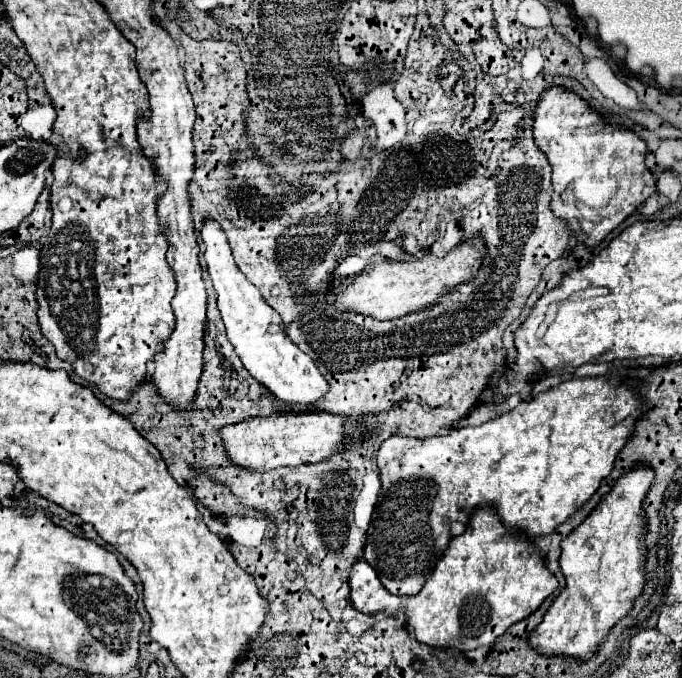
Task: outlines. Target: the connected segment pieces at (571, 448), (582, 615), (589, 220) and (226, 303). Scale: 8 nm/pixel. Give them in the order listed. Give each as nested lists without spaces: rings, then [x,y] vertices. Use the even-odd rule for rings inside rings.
[[[605,373],[601,377],[573,377],[573,379],[567,379],[563,383],[559,383],[557,387],[549,389],[549,391],[543,391],[539,395],[535,395],[531,401],[523,401],[519,403],[515,409],[503,413],[501,417],[497,419],[491,419],[479,427],[461,427],[461,429],[453,429],[449,431],[447,435],[439,435],[439,437],[427,437],[427,439],[413,439],[413,437],[401,437],[401,435],[393,435],[389,437],[381,447],[379,447],[379,453],[377,453],[377,465],[379,465],[379,471],[381,471],[381,493],[379,493],[379,499],[377,499],[377,505],[375,505],[375,511],[373,511],[373,519],[369,523],[369,529],[367,529],[367,543],[365,543],[365,553],[363,553],[363,559],[377,571],[377,577],[379,581],[383,583],[383,587],[393,593],[393,595],[417,595],[423,587],[423,583],[427,581],[431,569],[435,567],[435,563],[439,561],[439,555],[443,555],[443,551],[447,549],[449,541],[451,541],[451,533],[449,533],[449,527],[453,521],[463,521],[467,523],[471,513],[479,507],[479,505],[495,505],[499,517],[503,519],[503,523],[513,529],[513,531],[523,531],[531,537],[537,537],[537,535],[545,535],[545,533],[551,533],[557,525],[561,525],[571,513],[575,513],[585,501],[589,501],[589,497],[599,489],[601,481],[611,473],[613,469],[613,463],[619,455],[619,451],[625,447],[625,443],[629,441],[629,437],[633,437],[633,429],[635,429],[635,423],[645,415],[645,401],[641,397],[641,393],[629,389],[629,385],[623,381],[621,375],[617,373]]]
[[[633,469],[633,473],[621,477],[621,481],[617,481],[609,495],[601,499],[597,509],[593,509],[593,513],[563,539],[563,553],[559,565],[563,569],[567,585],[555,597],[541,625],[531,633],[533,649],[543,655],[571,655],[579,659],[589,659],[593,657],[595,649],[605,641],[611,625],[615,625],[631,611],[635,599],[643,593],[645,587],[645,547],[641,545],[645,535],[645,523],[641,517],[641,503],[651,483],[653,469]]]
[[[549,87],[541,93],[533,113],[533,137],[553,167],[551,209],[577,237],[585,237],[587,247],[597,247],[657,191],[655,175],[645,165],[645,141],[625,127],[607,123],[569,89]]]
[[[207,219],[201,237],[205,243],[207,271],[217,291],[217,303],[223,323],[227,327],[227,337],[233,343],[237,355],[241,357],[245,369],[251,373],[253,379],[257,379],[283,403],[299,403],[307,407],[313,405],[313,401],[319,401],[327,393],[329,383],[319,373],[313,359],[305,355],[301,349],[297,349],[297,345],[287,337],[279,313],[275,313],[275,309],[265,303],[261,293],[237,269],[227,237],[221,231],[221,227],[215,221]]]

